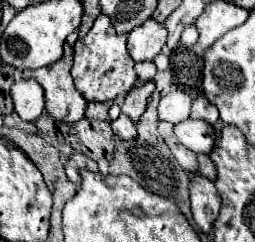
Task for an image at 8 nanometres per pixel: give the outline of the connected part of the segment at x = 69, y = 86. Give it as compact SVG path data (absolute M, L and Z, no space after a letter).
M65 44L61 60L41 70L23 72L25 78L35 78L45 90L45 112L65 124L75 124L85 116L87 100L77 92L69 74L73 66L73 48Z

